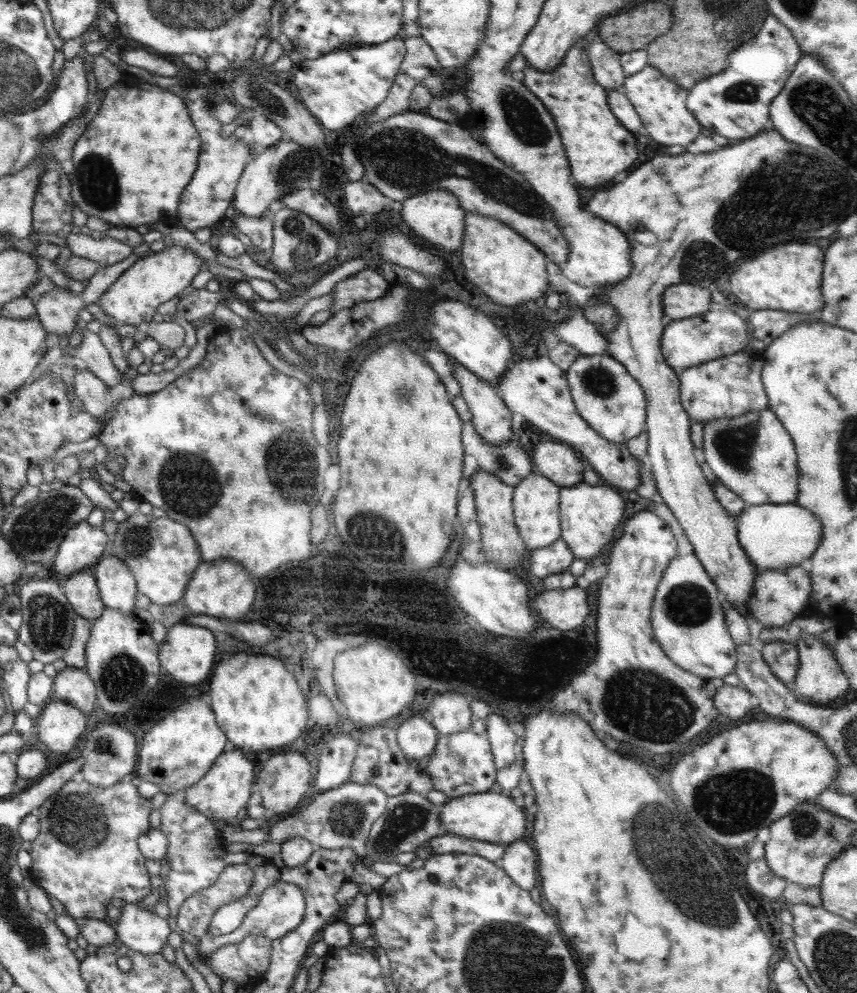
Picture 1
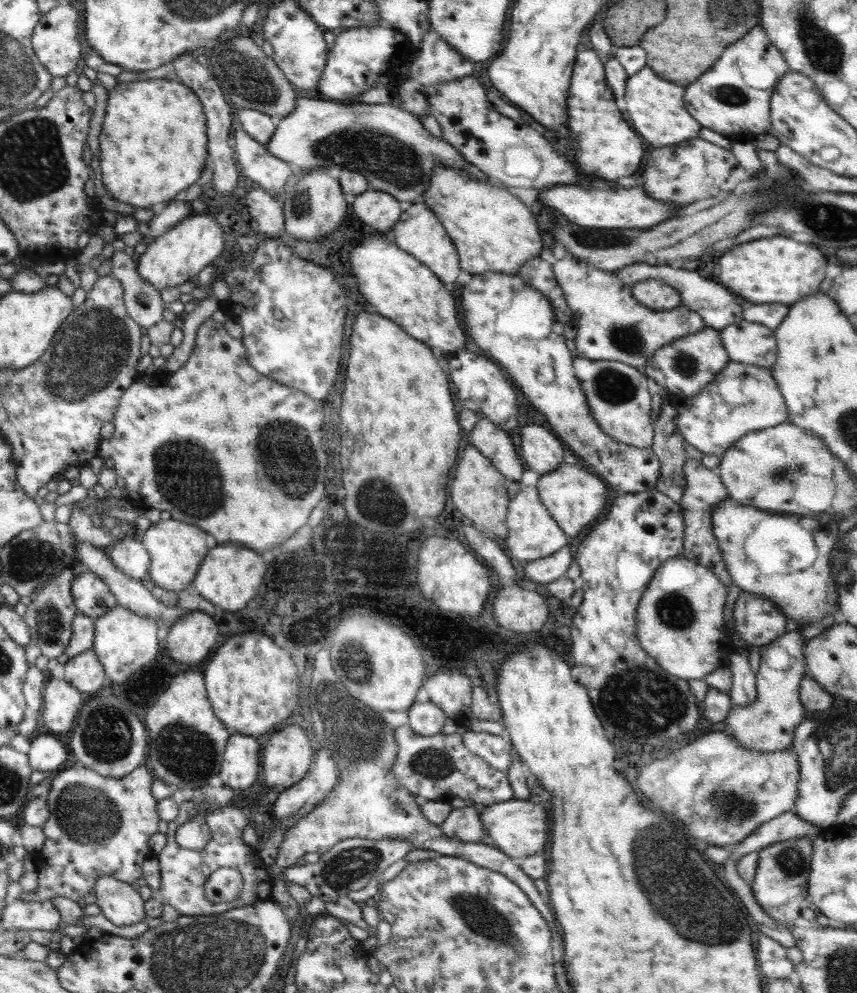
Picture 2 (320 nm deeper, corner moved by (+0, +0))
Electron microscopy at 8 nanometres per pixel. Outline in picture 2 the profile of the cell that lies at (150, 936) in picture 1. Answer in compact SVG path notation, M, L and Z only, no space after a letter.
M100 875L94 885L96 904L101 913L116 924L130 926L144 920L144 900L127 882L110 875Z

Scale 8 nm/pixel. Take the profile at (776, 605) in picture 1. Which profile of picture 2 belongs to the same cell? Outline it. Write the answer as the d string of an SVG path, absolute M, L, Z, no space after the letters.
M742 592L734 603L733 628L749 648L771 645L790 625L790 620L773 602L759 595Z

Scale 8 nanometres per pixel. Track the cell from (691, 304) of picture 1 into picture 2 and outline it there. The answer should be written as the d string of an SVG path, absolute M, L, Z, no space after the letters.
M646 279L631 286L633 297L644 306L663 310L672 310L681 304L681 294L665 282L658 279Z

